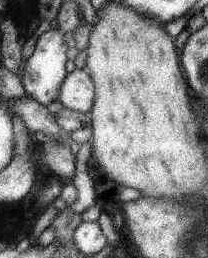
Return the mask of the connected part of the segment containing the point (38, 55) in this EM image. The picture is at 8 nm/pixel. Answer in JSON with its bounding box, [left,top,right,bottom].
[21,28,67,107]

